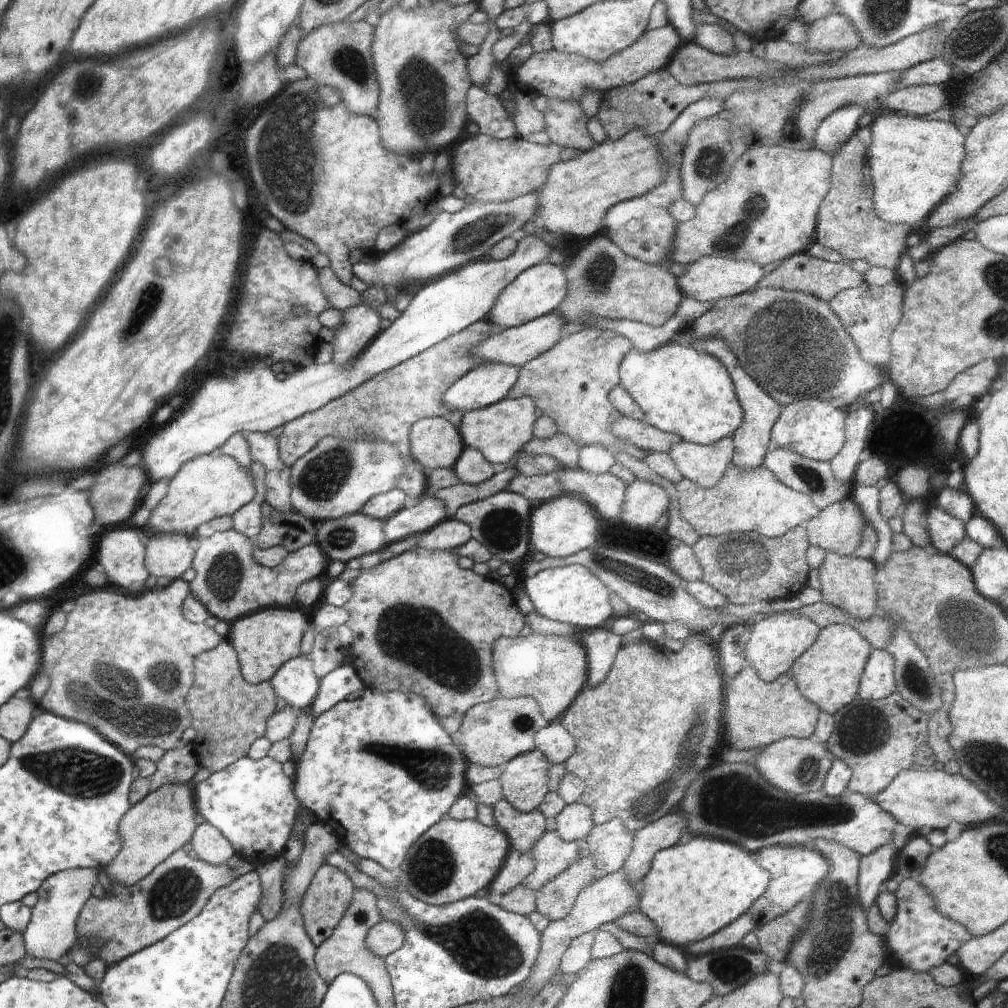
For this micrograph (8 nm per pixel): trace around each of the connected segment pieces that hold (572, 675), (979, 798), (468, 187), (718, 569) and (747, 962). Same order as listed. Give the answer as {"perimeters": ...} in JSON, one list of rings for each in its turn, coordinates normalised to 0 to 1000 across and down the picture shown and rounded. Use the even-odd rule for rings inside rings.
{"perimeters":[[[[527,628],[519,632],[502,635],[498,633],[490,643],[490,665],[496,669],[495,688],[498,691],[524,691],[536,694],[536,702],[544,716],[552,714],[575,688],[581,679],[581,645],[567,637],[566,631],[544,631]],[[579,645],[579,653],[577,653]],[[544,710],[544,712],[542,712]]],[[[926,762],[893,765],[876,785],[866,790],[865,794],[876,805],[882,806],[891,816],[906,821],[908,827],[926,823],[937,824],[944,816],[952,816],[957,820],[965,819],[968,815],[986,812],[992,806],[992,802],[984,800],[980,790],[974,788],[970,780],[959,772]]],[[[484,134],[464,135],[452,145],[447,173],[463,191],[464,198],[502,200],[516,193],[532,189],[543,181],[545,168],[550,163],[571,157],[575,151],[546,142],[535,144],[523,140],[521,136],[497,138]]],[[[799,521],[784,525],[767,535],[749,528],[731,528],[711,533],[696,531],[687,546],[697,563],[695,575],[705,579],[726,599],[746,599],[754,595],[778,595],[792,591],[802,579],[805,563],[800,547],[805,540]]],[[[730,938],[697,947],[685,947],[679,944],[682,952],[682,967],[689,973],[701,974],[707,978],[709,987],[721,987],[737,977],[742,971],[762,961],[762,949],[754,942],[745,943],[738,939]]]]}

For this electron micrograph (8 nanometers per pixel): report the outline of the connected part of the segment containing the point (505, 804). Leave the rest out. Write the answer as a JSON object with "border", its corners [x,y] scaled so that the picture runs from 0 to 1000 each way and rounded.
{"border":[[[498,792],[489,800],[493,819],[504,826],[510,842],[526,843],[544,825],[544,809],[536,803],[516,806],[506,795]]]}

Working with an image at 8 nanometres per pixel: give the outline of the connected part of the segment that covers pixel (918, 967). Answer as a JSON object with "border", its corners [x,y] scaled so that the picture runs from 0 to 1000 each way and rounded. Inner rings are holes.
{"border":[[[906,871],[894,873],[887,885],[890,904],[883,915],[883,922],[876,930],[894,960],[908,965],[921,965],[925,960],[937,956],[965,929],[955,917],[930,904],[926,887],[913,874]]]}

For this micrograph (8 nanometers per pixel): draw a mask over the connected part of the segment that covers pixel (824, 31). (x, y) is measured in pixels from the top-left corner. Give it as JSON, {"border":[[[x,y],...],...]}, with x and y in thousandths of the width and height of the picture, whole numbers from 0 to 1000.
{"border":[[[831,12],[823,13],[803,25],[796,25],[801,34],[798,45],[804,51],[846,51],[856,44],[846,22]]]}

